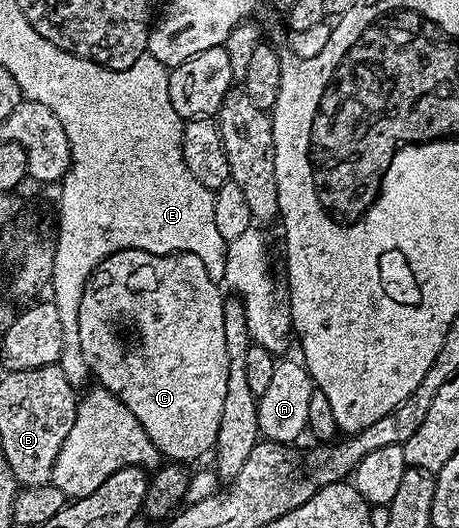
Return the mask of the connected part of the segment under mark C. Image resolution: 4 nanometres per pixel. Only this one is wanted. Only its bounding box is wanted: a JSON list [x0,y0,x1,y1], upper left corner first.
[81,249,229,463]

